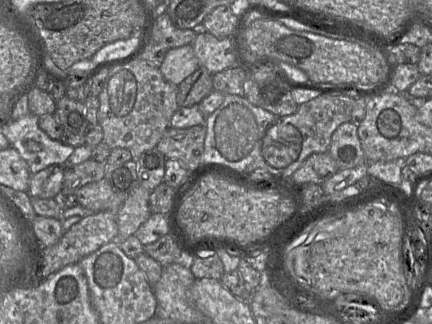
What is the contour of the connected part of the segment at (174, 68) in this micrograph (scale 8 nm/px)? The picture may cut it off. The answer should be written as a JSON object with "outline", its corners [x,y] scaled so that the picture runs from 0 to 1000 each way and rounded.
{"outline":[[[442,136],[387,154],[368,216],[380,244],[412,265],[461,210],[461,188]]]}

